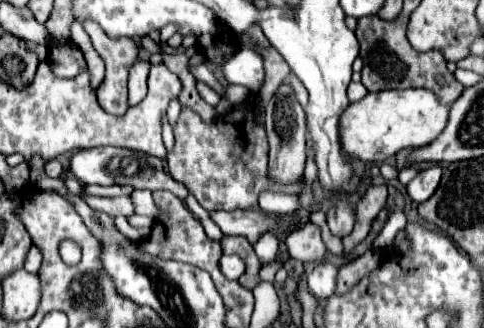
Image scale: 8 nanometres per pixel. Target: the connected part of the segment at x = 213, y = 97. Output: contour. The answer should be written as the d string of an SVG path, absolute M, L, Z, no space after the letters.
M197 82L197 90L199 90L201 98L203 98L205 102L209 102L211 106L215 106L215 104L221 100L221 96L219 96L209 84L205 84L205 82Z

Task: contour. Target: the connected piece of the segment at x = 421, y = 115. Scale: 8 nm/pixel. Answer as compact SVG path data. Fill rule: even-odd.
M409 88L409 90L383 90L383 92L369 92L363 100L349 104L347 110L341 114L339 120L339 140L347 156L359 158L361 162L385 162L387 158L395 156L399 150L407 146L427 146L441 134L449 116L449 106L441 104L433 92L423 88Z

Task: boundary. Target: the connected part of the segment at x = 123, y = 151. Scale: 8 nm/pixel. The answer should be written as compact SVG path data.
M101 146L101 148L91 148L91 150L79 150L73 154L69 162L69 172L81 182L81 184L131 184L135 188L145 188L145 190L169 190L173 192L179 200L187 200L189 192L187 188L167 176L163 172L163 162L159 158L153 158L143 152L127 150L127 148L113 148L113 146Z

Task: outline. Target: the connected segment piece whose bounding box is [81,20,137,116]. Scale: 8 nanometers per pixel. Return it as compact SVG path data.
M83 20L81 24L89 34L93 48L105 60L105 80L97 88L97 102L105 112L123 116L129 108L127 70L137 58L137 46L131 38L109 38L97 22Z

